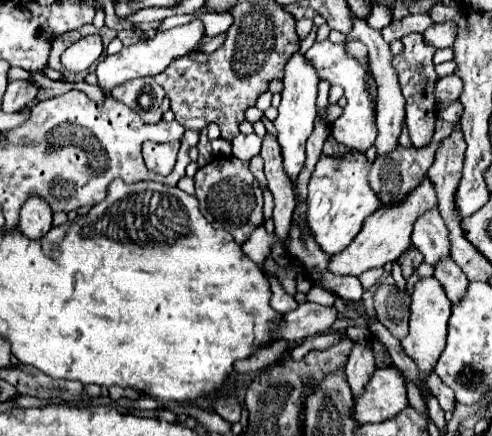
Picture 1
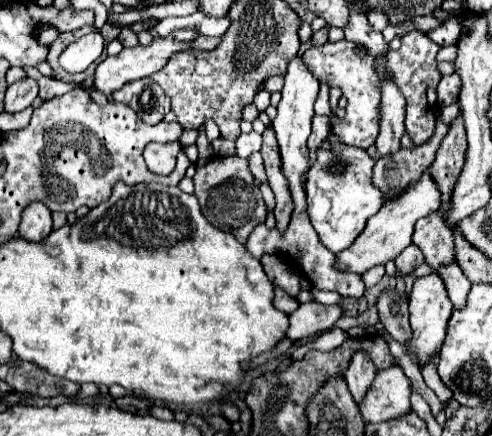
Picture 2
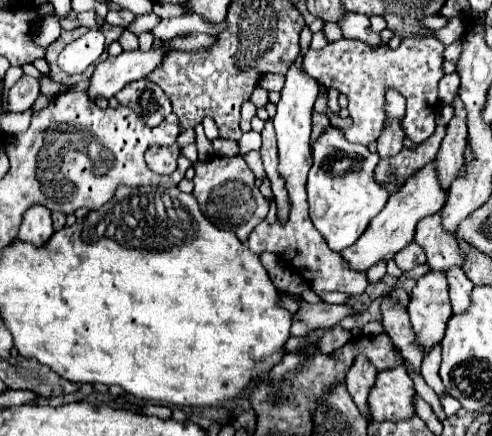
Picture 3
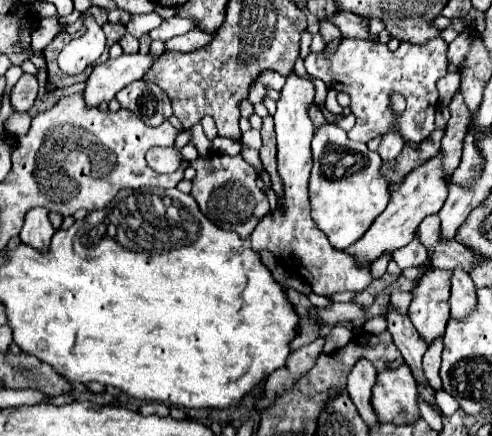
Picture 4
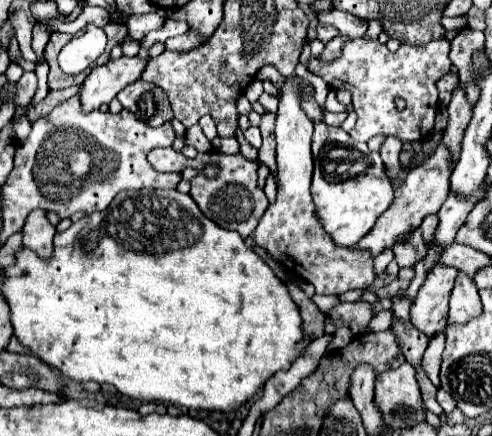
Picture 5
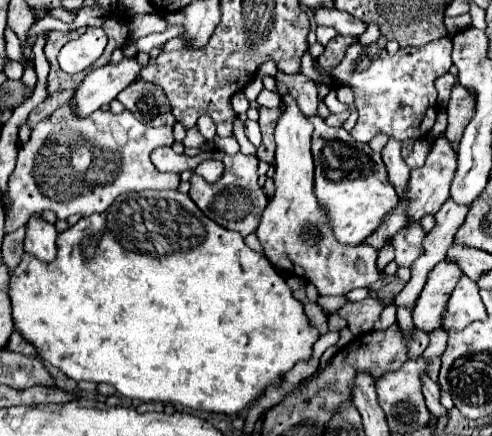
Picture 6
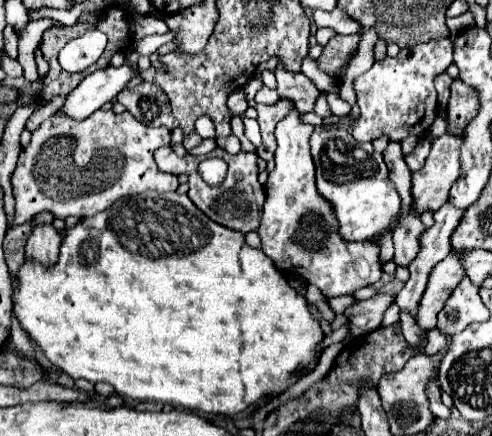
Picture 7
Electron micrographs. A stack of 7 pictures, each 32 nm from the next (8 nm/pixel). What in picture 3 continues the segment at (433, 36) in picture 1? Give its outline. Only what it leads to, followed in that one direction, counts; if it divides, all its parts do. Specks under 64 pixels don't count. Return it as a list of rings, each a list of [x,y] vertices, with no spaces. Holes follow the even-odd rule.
[[[450,18],[448,24],[442,30],[434,32],[434,36],[440,38],[446,46],[452,44],[454,40],[458,40],[462,34],[464,34],[464,22],[462,22],[462,18]]]

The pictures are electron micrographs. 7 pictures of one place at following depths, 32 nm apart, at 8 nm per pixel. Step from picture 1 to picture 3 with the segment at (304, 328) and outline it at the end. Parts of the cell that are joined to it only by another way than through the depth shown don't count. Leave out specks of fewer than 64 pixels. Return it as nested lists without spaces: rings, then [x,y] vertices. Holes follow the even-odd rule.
[[[306,304],[296,312],[292,336],[304,336],[310,328],[332,328],[348,316],[356,316],[356,310],[348,304]]]

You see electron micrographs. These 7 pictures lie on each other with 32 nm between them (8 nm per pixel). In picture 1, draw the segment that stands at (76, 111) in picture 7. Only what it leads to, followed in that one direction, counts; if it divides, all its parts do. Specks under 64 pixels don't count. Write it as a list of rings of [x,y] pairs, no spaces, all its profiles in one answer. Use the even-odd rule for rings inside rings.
[[[196,20],[192,24],[186,24],[186,26],[178,26],[178,28],[172,28],[168,32],[158,32],[154,34],[152,38],[148,38],[148,42],[138,42],[134,46],[128,46],[128,48],[122,48],[118,54],[114,56],[106,56],[106,60],[102,60],[96,68],[96,76],[98,76],[98,86],[104,90],[104,92],[112,92],[112,88],[132,80],[132,78],[144,78],[144,76],[154,76],[158,72],[162,72],[170,60],[174,60],[176,56],[184,56],[192,50],[198,48],[198,42],[200,38],[204,36],[204,30],[202,30],[202,24]]]

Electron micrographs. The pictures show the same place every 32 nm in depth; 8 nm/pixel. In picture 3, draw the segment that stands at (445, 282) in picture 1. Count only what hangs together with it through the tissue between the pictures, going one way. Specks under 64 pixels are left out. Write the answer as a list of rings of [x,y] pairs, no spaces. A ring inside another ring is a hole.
[[[450,268],[448,272],[448,282],[450,282],[450,304],[452,304],[452,314],[464,314],[470,304],[472,304],[472,290],[474,284],[468,280],[462,268]]]

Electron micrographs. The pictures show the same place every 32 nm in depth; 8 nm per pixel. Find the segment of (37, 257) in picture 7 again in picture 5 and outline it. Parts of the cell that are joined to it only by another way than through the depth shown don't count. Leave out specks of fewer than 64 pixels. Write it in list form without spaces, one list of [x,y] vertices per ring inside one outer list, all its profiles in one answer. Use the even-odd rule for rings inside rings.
[[[40,210],[30,212],[22,232],[24,232],[24,238],[22,238],[24,248],[30,248],[32,252],[36,252],[44,260],[52,258],[56,228],[46,220],[44,212],[40,212]]]

